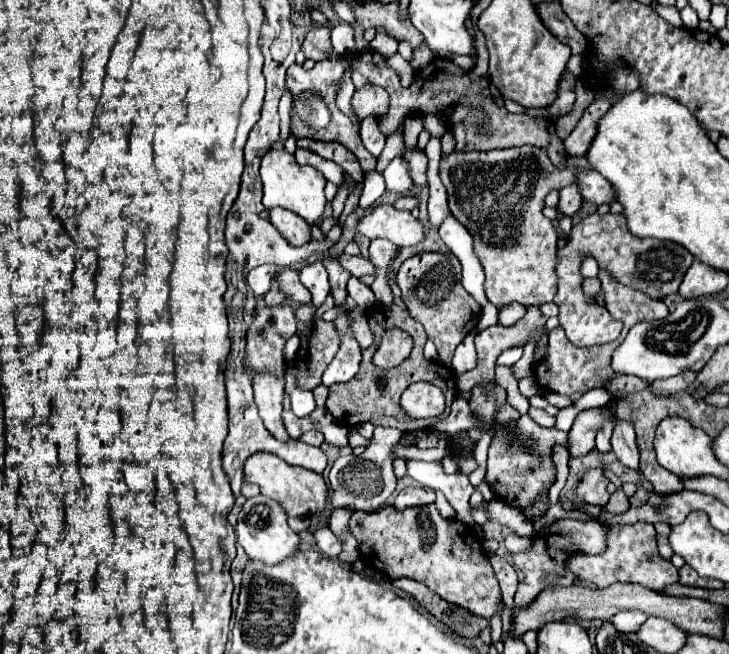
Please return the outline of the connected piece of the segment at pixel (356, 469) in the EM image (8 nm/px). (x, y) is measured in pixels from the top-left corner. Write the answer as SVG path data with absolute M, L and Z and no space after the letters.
M376 427L372 443L364 449L362 457L356 455L346 455L338 457L330 469L328 481L330 481L330 507L340 509L340 507L350 507L354 511L362 509L366 513L374 513L376 509L382 507L382 503L392 495L396 489L396 477L392 471L392 455L390 449L400 441L402 431L390 429L390 427Z

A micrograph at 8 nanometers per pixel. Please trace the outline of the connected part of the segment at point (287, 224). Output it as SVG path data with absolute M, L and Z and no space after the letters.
M274 207L270 209L270 221L286 237L286 241L290 241L290 245L304 245L306 241L310 241L308 223L302 217L296 217L296 213Z

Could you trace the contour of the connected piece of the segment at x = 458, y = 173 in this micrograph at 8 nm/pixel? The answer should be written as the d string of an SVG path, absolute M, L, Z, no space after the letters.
M522 145L522 147L512 147L512 149L496 149L496 151L470 151L470 153L452 153L450 157L442 159L440 163L440 177L442 183L448 191L448 203L450 203L450 213L468 229L468 233L474 239L474 253L478 255L484 271L486 271L486 295L490 299L490 303L494 303L496 307L518 301L522 305L542 305L542 303L550 303L554 299L556 293L556 285L558 285L558 277L556 277L556 265L558 265L558 233L554 229L554 221L546 219L542 209L544 209L544 197L554 191L554 189L562 189L564 185L572 185L574 183L574 167L582 167L582 169L590 169L586 157L568 157L568 165L564 171L558 171L556 167L552 167L548 155L532 145Z

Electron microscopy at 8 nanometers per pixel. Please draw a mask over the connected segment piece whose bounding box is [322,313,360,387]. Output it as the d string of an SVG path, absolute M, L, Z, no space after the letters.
M348 313L334 319L334 323L338 325L338 331L342 333L342 345L338 355L332 359L332 363L326 367L322 375L322 385L326 387L340 381L350 381L358 373L358 365L360 365L360 345L354 341L354 337L350 337Z

